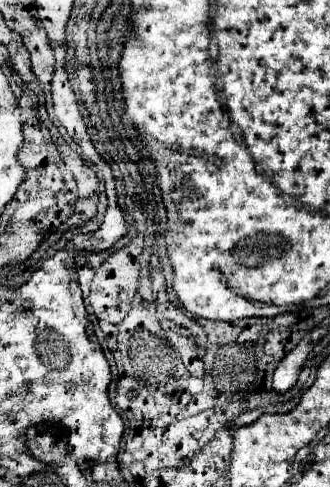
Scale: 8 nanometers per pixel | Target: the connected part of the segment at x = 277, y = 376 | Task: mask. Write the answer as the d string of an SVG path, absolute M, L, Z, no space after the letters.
M304 338L298 346L294 346L284 356L284 360L274 370L274 390L276 392L286 392L288 388L292 388L296 384L300 368L302 368L302 364L304 364L310 350L312 350L312 344L310 344L308 338Z

